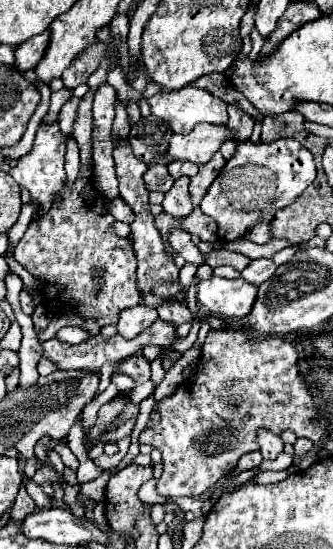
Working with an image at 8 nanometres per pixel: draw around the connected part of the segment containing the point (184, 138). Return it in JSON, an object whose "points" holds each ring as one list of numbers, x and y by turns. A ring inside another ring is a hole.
{"points":[[196,124,190,134,174,134,168,156,156,162,168,164,170,160,192,160,196,164,204,164,232,136,234,130,224,124]]}

